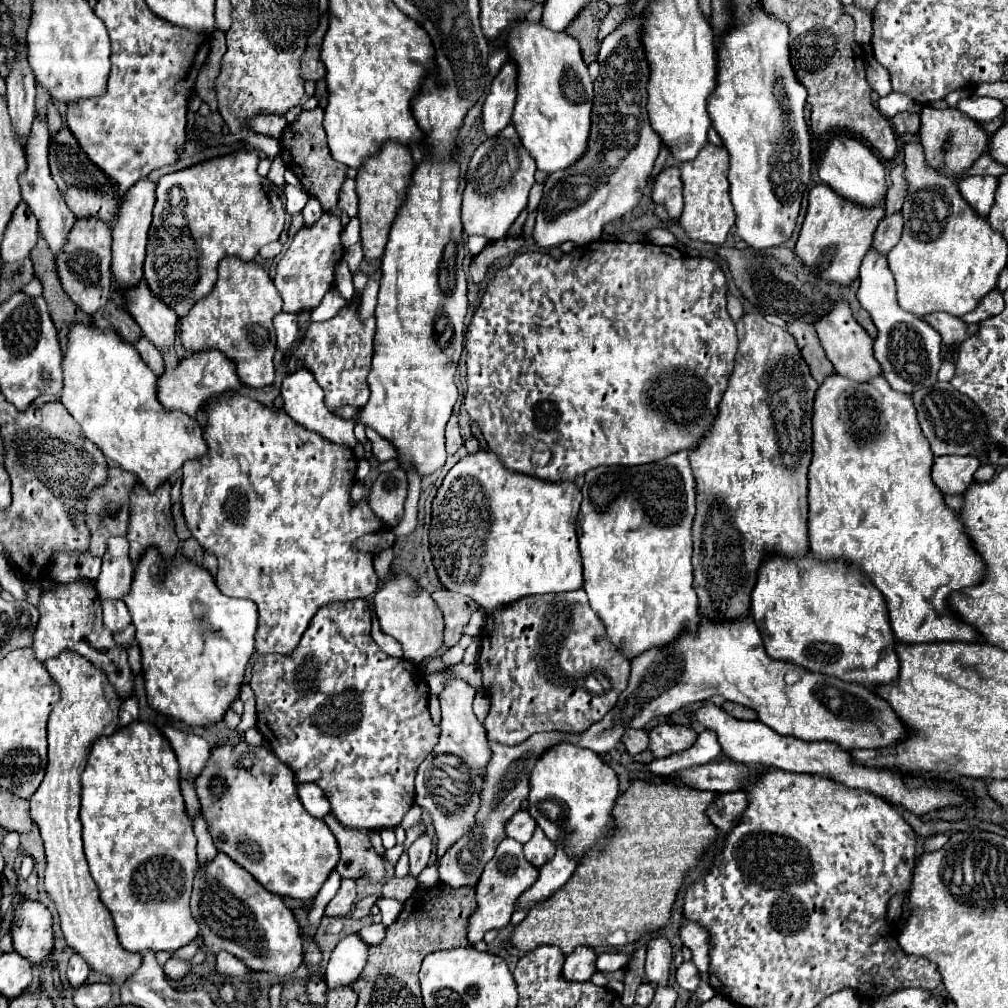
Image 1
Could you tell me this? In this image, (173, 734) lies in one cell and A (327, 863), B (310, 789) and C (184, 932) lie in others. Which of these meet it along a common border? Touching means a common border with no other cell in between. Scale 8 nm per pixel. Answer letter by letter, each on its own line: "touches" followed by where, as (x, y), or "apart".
A: touches (204, 765)
B: apart
C: touches (172, 750)

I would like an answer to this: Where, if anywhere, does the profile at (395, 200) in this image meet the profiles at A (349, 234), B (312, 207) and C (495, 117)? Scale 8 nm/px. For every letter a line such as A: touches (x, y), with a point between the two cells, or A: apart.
A: touches (360, 228)
B: apart
C: apart

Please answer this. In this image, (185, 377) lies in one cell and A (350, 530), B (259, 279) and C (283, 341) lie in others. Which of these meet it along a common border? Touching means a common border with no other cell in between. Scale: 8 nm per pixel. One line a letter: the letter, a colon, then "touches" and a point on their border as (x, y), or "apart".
A: touches (210, 398)
B: touches (226, 358)
C: apart

